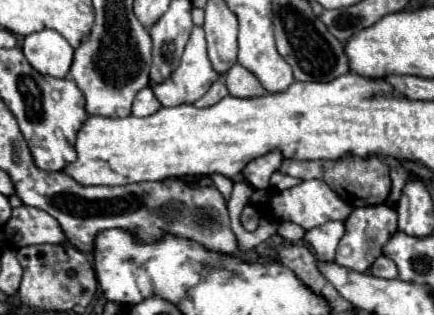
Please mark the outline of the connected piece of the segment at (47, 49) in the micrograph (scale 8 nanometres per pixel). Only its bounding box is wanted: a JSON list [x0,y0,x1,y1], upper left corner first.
[22,30,74,78]

